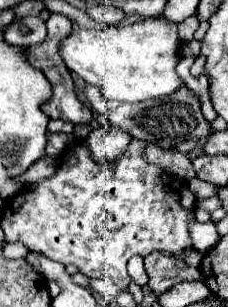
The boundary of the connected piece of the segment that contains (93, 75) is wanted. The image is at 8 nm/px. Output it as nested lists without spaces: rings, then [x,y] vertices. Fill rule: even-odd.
[[[148,18],[144,22],[136,22],[130,26],[106,26],[102,30],[78,30],[76,34],[70,34],[62,46],[60,56],[68,70],[76,72],[80,78],[84,78],[88,84],[94,84],[100,88],[102,96],[108,100],[118,102],[144,102],[150,98],[170,96],[174,94],[184,82],[176,74],[176,64],[182,58],[182,40],[178,38],[176,24],[166,22],[164,18]]]

